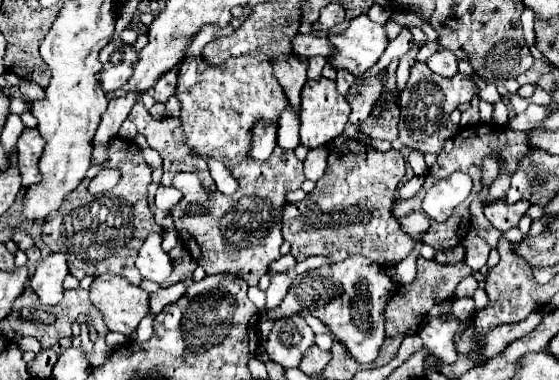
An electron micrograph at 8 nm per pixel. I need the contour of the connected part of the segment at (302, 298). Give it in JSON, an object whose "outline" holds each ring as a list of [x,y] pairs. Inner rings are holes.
{"outline":[[[338,262],[296,276],[282,304],[274,310],[268,310],[264,318],[276,320],[298,314],[300,310],[308,310],[330,328],[330,334],[340,344],[344,344],[352,360],[356,360],[358,364],[368,364],[376,360],[386,338],[384,308],[392,298],[394,288],[396,286],[392,278],[386,272],[380,272],[380,266],[374,266],[372,262]]]}

